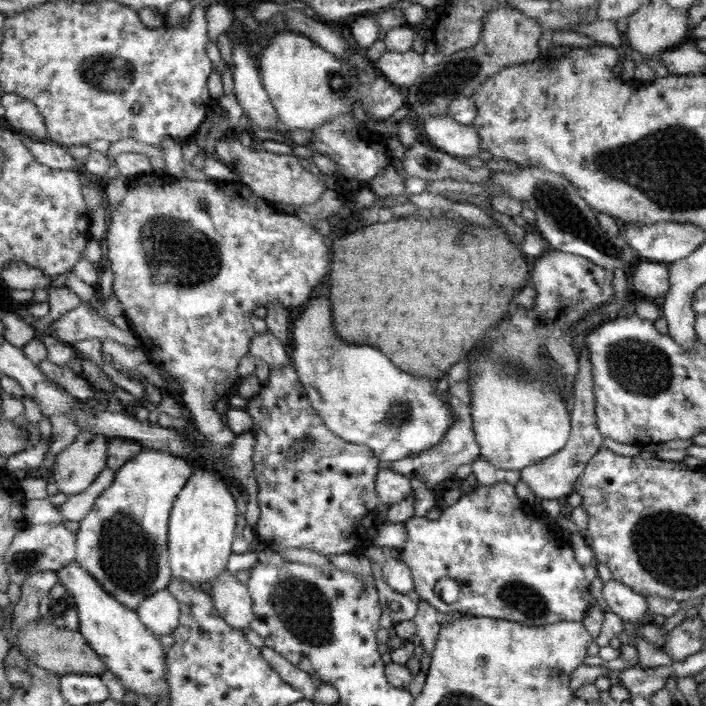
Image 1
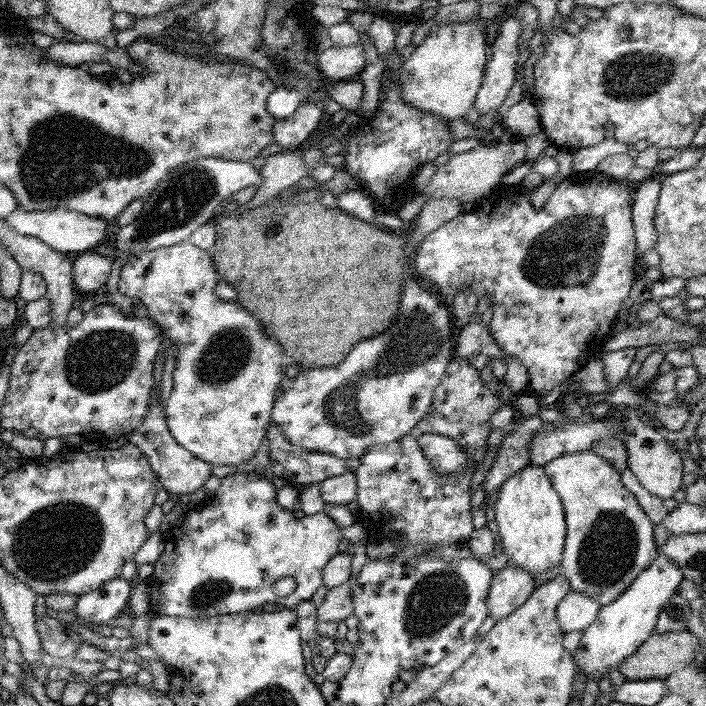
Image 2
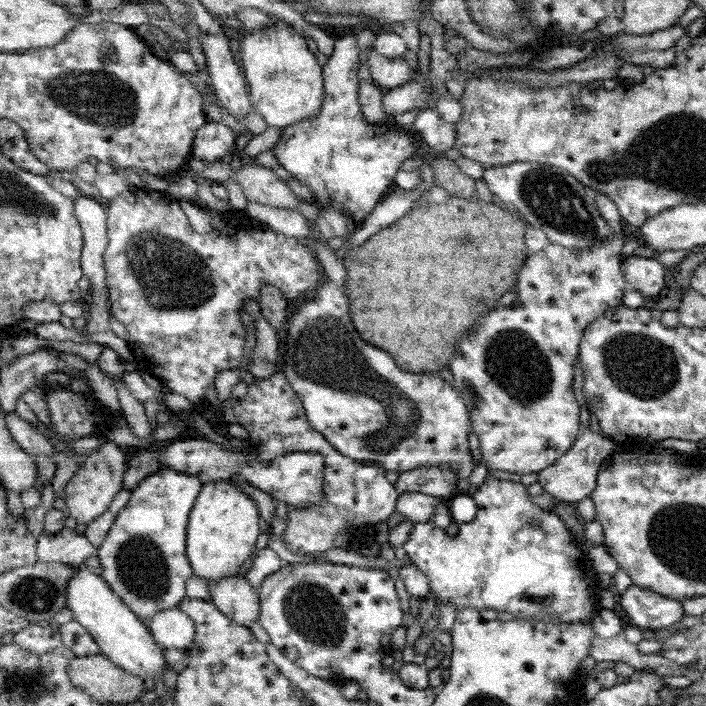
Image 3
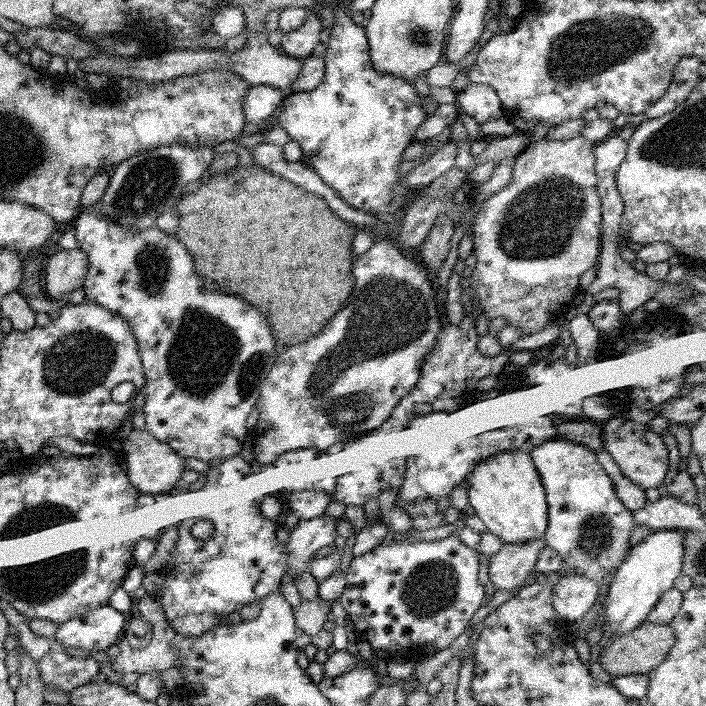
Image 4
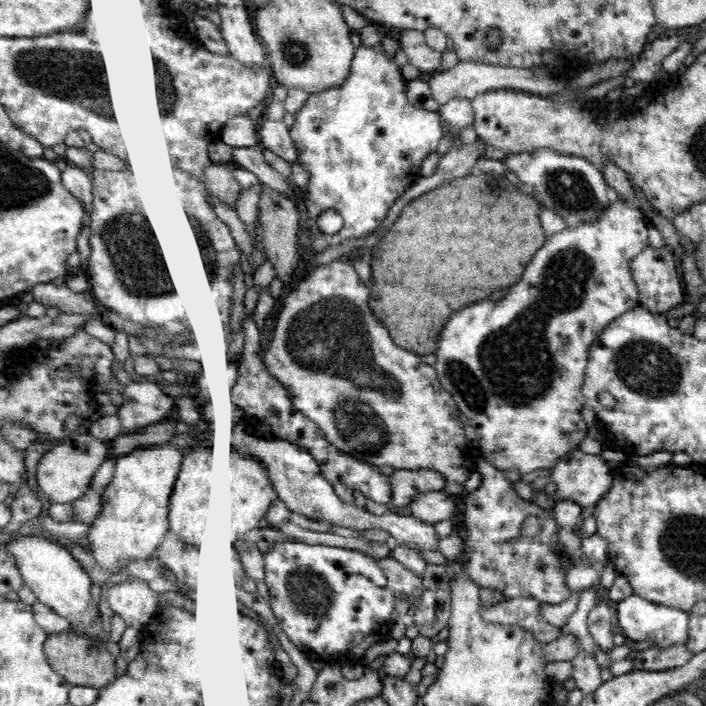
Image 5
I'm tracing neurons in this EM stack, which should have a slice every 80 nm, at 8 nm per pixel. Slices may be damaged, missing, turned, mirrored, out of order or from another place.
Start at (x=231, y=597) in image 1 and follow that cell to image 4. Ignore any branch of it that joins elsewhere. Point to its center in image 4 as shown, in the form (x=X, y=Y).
(x=512, y=564)

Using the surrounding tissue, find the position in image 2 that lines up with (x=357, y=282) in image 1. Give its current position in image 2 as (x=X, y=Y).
(x=382, y=279)

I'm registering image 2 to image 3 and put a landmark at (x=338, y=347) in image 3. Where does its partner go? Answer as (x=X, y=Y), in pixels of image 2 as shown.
(x=403, y=334)

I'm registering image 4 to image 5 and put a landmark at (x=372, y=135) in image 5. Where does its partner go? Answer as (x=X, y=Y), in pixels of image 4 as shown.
(x=350, y=116)

